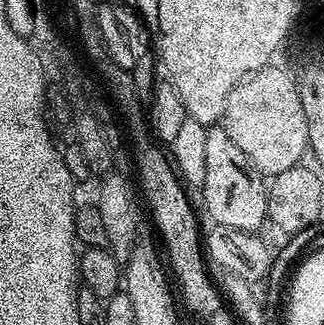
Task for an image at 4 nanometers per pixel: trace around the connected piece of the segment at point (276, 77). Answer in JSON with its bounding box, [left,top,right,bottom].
[221,64,308,176]

